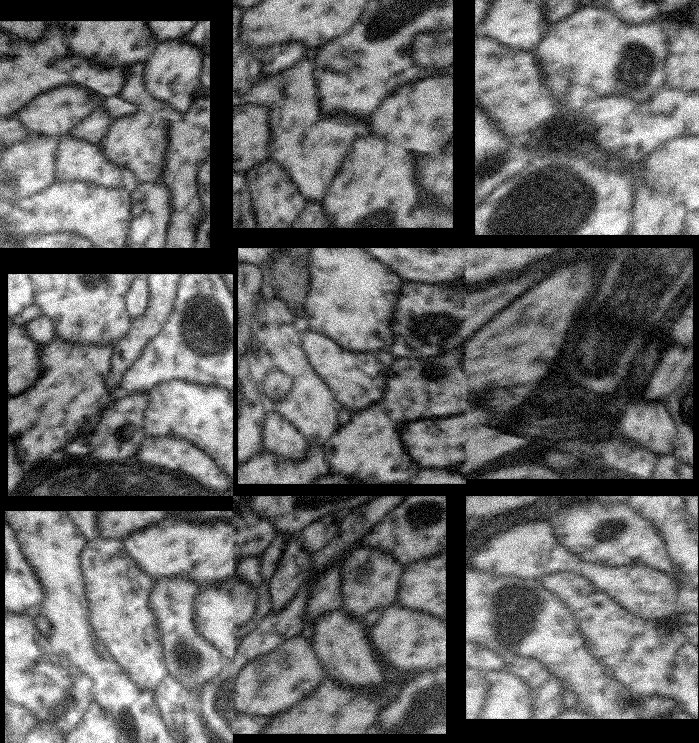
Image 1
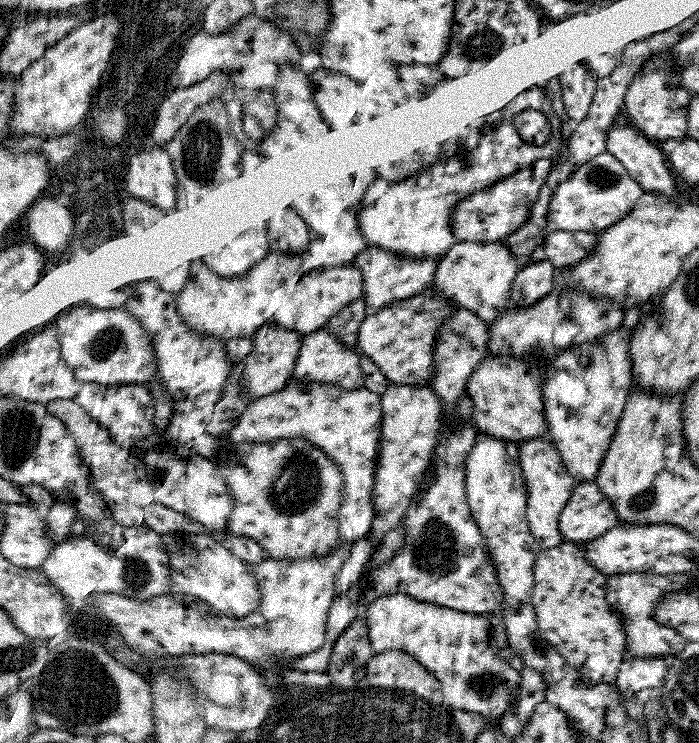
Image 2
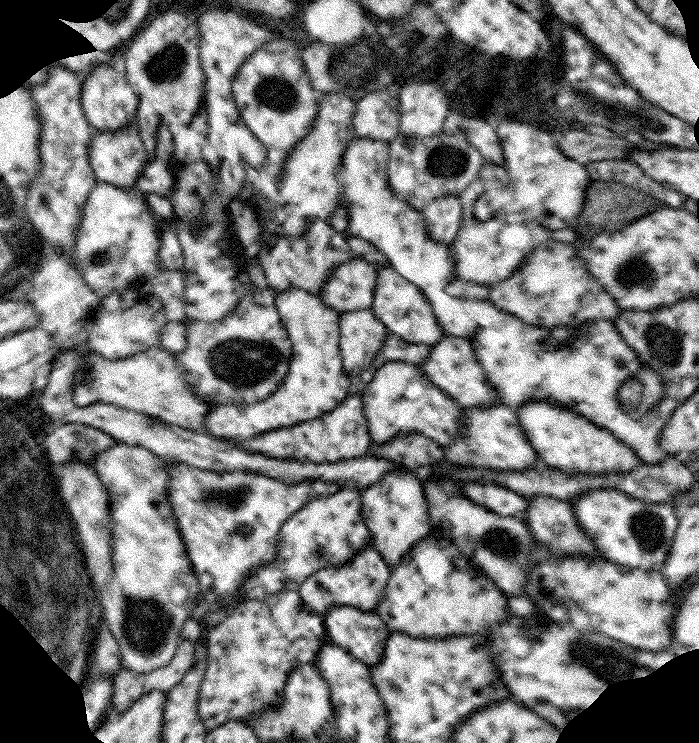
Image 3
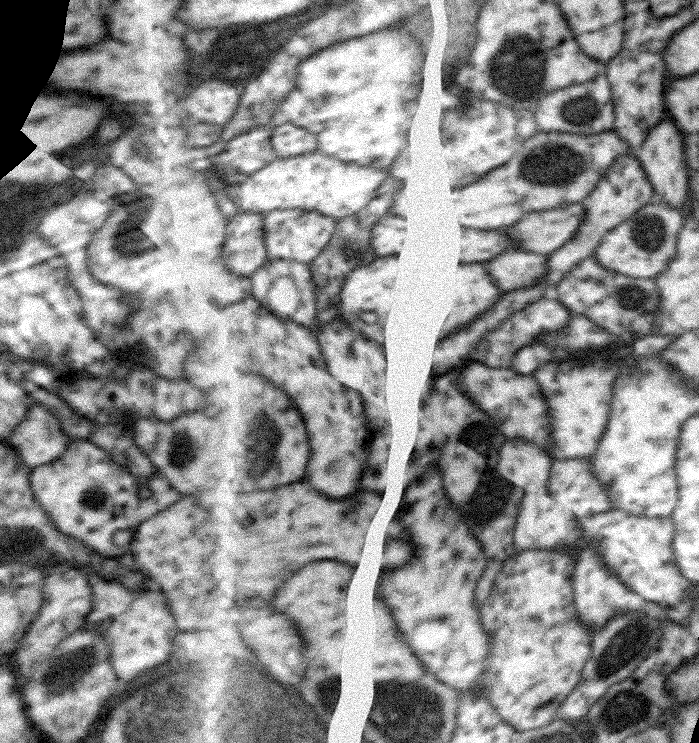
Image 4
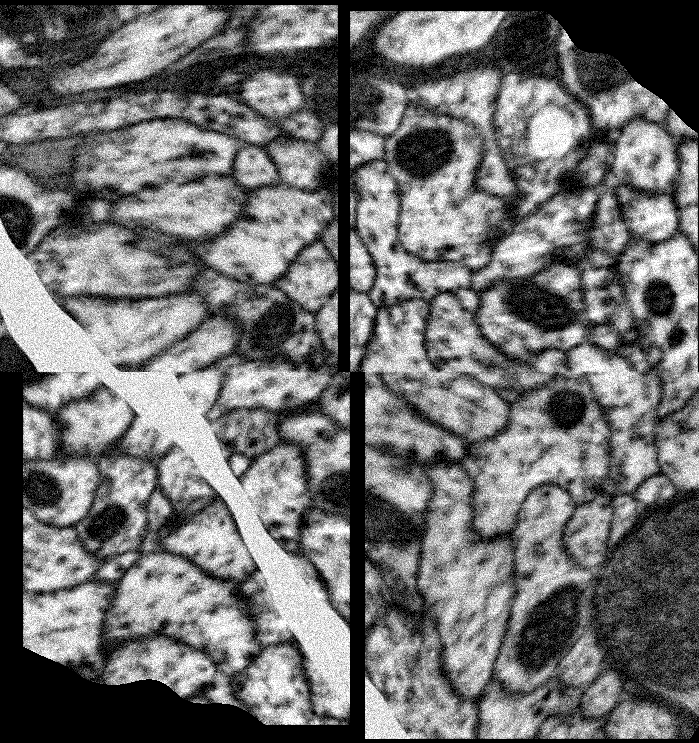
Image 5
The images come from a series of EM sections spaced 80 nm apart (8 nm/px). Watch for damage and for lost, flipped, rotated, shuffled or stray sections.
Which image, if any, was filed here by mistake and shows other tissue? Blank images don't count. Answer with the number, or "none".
none

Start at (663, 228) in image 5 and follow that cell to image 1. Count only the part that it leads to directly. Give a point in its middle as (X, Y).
(517, 20)

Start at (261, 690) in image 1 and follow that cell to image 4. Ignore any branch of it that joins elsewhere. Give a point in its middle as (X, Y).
(642, 249)

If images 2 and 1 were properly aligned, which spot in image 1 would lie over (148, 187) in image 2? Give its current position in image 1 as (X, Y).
(642, 426)

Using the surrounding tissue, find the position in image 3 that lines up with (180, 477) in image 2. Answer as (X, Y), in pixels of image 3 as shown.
(214, 261)

